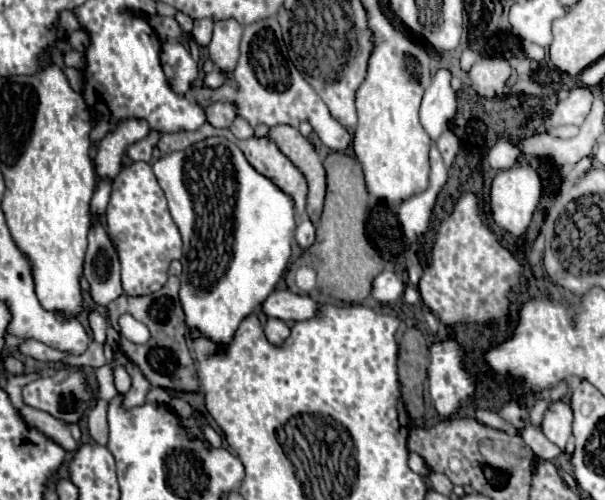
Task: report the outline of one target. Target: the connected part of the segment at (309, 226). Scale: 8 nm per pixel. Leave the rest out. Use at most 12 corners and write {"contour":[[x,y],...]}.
{"contour":[[306,218],[298,224],[296,242],[302,248],[314,244],[314,224]]}

